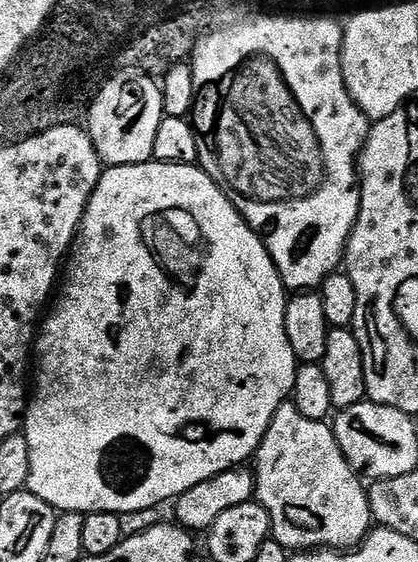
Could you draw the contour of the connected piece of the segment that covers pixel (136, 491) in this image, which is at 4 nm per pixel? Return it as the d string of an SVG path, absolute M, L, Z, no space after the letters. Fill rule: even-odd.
M153 160L142 164L130 164L129 166L107 167L101 173L100 179L97 180L96 186L88 198L88 206L84 209L84 215L80 221L80 231L76 233L76 241L72 243L72 249L66 259L66 269L62 274L62 285L59 287L58 297L51 303L50 309L38 330L34 347L38 357L34 362L34 381L30 386L28 410L24 413L24 425L22 427L22 432L26 436L26 444L30 444L30 480L26 489L34 496L46 500L46 504L50 504L53 510L57 512L69 510L83 515L94 512L110 512L111 514L122 515L128 512L138 512L139 509L163 507L163 502L169 501L168 503L171 503L179 498L182 492L194 488L194 484L202 484L202 480L210 480L222 472L233 470L235 466L245 465L262 444L278 408L292 397L298 363L294 356L294 348L290 348L290 340L286 340L286 308L289 297L289 291L284 289L284 282L280 279L278 268L274 264L270 252L264 247L264 241L260 239L260 235L252 231L250 224L246 224L246 220L238 212L238 208L234 208L234 204L224 195L222 188L218 184L214 184L212 177L201 170L199 165L179 166L173 162Z

